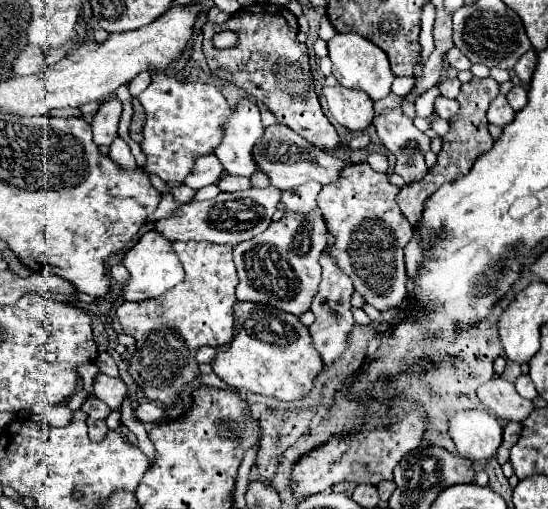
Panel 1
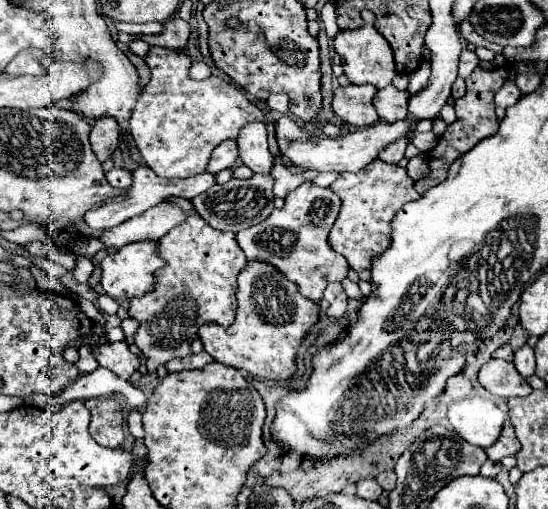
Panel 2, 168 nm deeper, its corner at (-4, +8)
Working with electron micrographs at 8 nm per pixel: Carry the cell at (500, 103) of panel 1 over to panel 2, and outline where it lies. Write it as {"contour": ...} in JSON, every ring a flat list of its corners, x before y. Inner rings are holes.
{"contour":[[509,79,509,81,495,93,495,105,497,105,497,107,503,107,503,109,515,105,519,99,521,99,521,91,517,89,517,85,515,85,513,79]]}

